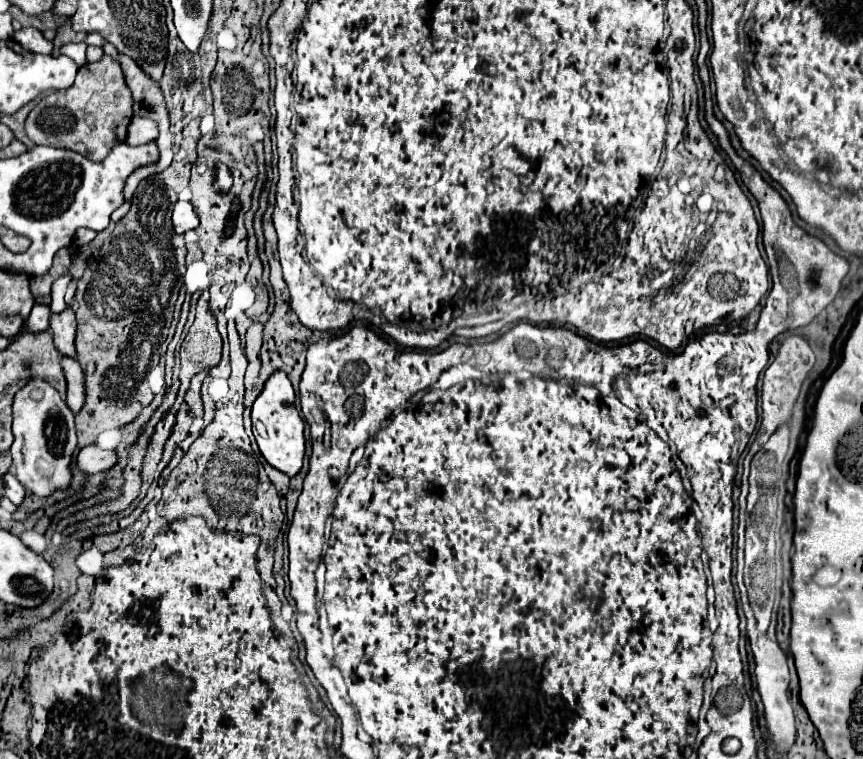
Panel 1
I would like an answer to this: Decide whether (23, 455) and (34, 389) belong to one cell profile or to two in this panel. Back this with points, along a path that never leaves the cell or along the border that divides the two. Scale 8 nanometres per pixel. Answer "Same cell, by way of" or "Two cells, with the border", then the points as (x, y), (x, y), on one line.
Same cell, by way of (29, 450), (19, 397)

